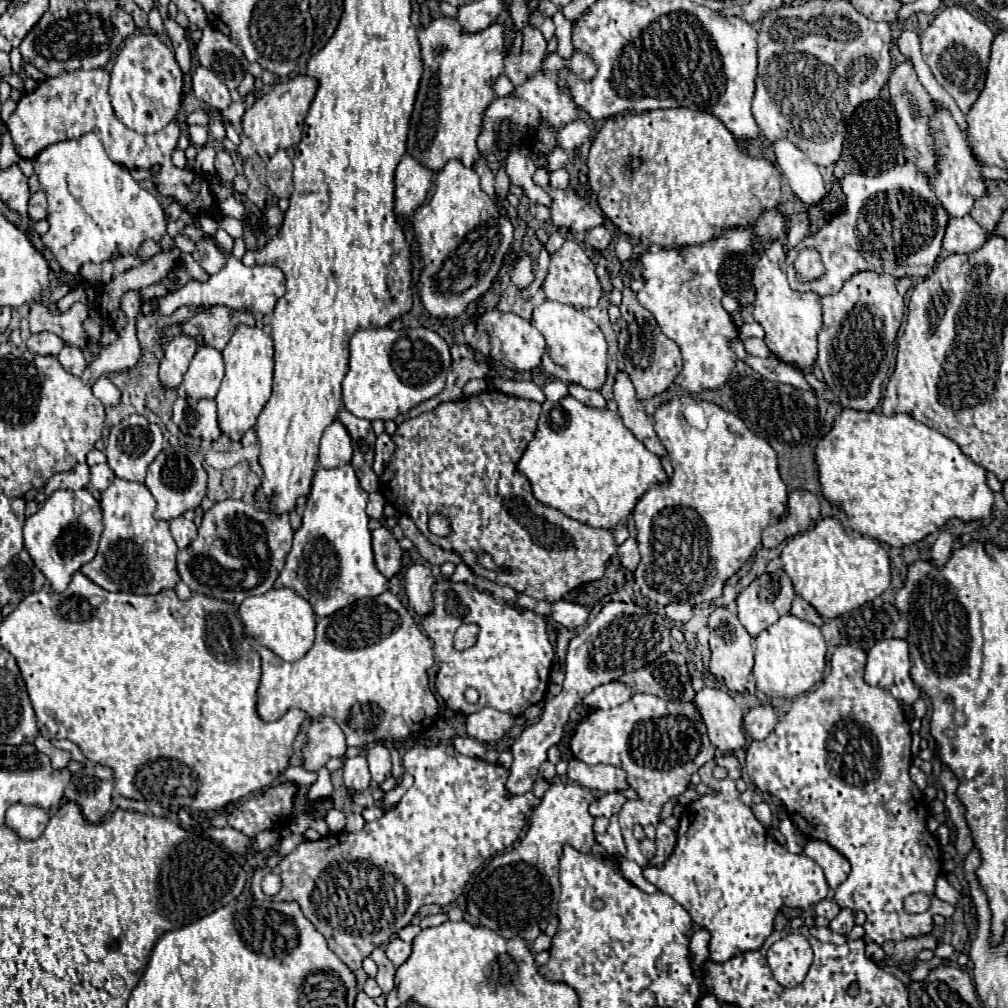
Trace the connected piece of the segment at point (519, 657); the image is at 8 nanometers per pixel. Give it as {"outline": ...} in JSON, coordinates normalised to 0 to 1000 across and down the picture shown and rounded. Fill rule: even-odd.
{"outline":[[[437,575],[431,579],[429,591],[431,605],[429,609],[419,611],[417,621],[431,639],[431,655],[437,657],[433,685],[444,702],[464,710],[486,700],[506,710],[516,710],[524,700],[534,698],[540,692],[551,645],[544,637],[542,615],[538,611],[526,605],[514,605],[502,597],[492,597],[488,591],[460,577]],[[458,619],[472,619],[476,627],[470,641],[452,645],[450,629]],[[462,683],[472,683],[476,687],[472,698],[462,696]]]}

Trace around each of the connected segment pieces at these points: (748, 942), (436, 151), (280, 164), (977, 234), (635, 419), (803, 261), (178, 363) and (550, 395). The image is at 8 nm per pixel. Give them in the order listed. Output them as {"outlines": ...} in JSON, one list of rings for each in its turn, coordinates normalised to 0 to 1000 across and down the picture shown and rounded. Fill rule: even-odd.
{"outlines":[[[[724,748],[724,766],[718,774],[706,772],[708,760],[710,756],[704,754],[692,764],[692,768],[696,776],[710,788],[698,788],[677,804],[673,819],[673,837],[665,853],[657,861],[639,861],[639,871],[659,887],[667,889],[673,897],[677,897],[677,901],[685,907],[690,919],[704,925],[704,952],[716,956],[742,942],[752,942],[758,937],[758,933],[766,927],[768,911],[776,901],[782,899],[802,905],[808,897],[819,891],[821,877],[817,875],[817,865],[813,863],[813,859],[810,859],[810,855],[798,851],[796,847],[784,847],[780,839],[772,837],[760,825],[760,821],[750,813],[746,804],[740,798],[736,798],[734,786],[730,784],[730,774],[736,768],[732,752]]],[[[437,16],[415,32],[415,40],[419,46],[421,75],[407,119],[403,153],[417,159],[417,163],[429,171],[437,171],[440,163],[450,157],[466,167],[476,157],[472,137],[480,109],[484,101],[492,97],[488,81],[500,69],[504,28],[492,22],[478,32],[460,34],[454,20]]],[[[276,149],[268,161],[264,163],[264,181],[266,187],[276,196],[288,196],[290,192],[290,159],[286,157],[284,149]]],[[[958,212],[954,216],[940,218],[935,244],[942,252],[960,252],[970,248],[976,242],[978,234],[980,232],[974,228],[974,224]]],[[[615,367],[611,371],[611,379],[609,379],[609,397],[613,403],[613,411],[619,419],[619,423],[651,452],[659,452],[661,446],[657,442],[657,438],[653,437],[651,429],[649,429],[649,421],[647,415],[641,413],[639,409],[639,401],[631,395],[629,391],[629,383],[623,375],[623,371],[619,367]]],[[[796,248],[788,264],[790,264],[794,278],[808,278],[817,272],[817,264],[810,248]]],[[[179,331],[169,337],[163,357],[159,359],[159,379],[163,385],[177,385],[181,379],[181,373],[187,367],[188,357],[192,355],[196,347],[196,339],[190,333]]],[[[550,377],[550,379],[546,379],[546,381],[540,383],[540,391],[542,391],[544,397],[554,399],[556,395],[563,393],[563,383],[560,379],[556,379],[556,377]]]]}

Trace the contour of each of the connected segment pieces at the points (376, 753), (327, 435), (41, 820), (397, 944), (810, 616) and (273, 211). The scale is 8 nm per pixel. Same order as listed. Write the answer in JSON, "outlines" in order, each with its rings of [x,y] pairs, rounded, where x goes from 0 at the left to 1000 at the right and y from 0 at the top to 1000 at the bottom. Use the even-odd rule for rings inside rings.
{"outlines":[[[[373,738],[365,742],[365,762],[369,768],[369,778],[371,782],[377,782],[377,778],[387,770],[389,756],[387,756],[387,746],[381,738]]],[[[329,419],[319,431],[317,452],[315,452],[317,462],[323,466],[335,464],[345,460],[347,454],[349,454],[349,440],[343,425],[337,419]]],[[[12,798],[6,804],[6,819],[12,821],[22,833],[36,833],[44,825],[48,812],[50,808],[38,800]]],[[[389,931],[389,933],[385,935],[385,938],[383,938],[383,948],[385,948],[385,952],[387,952],[391,958],[401,956],[401,954],[405,952],[407,944],[409,944],[409,937],[407,937],[407,935],[401,935],[401,933],[397,933],[397,931]]],[[[790,591],[790,593],[788,593],[784,609],[786,609],[786,611],[790,611],[790,613],[794,613],[794,615],[800,615],[800,617],[804,617],[804,619],[808,619],[808,621],[812,621],[812,623],[817,619],[815,611],[813,611],[813,609],[810,609],[810,605],[808,605],[802,597],[798,597],[794,591]]],[[[266,204],[264,206],[264,218],[266,218],[266,224],[276,226],[280,222],[280,218],[282,218],[282,212],[280,212],[280,208],[276,204]]]]}

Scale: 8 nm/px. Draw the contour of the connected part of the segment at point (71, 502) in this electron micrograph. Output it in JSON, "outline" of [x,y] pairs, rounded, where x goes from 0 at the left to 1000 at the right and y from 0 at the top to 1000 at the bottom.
{"outline":[[[56,486],[36,510],[26,514],[22,524],[24,544],[28,546],[34,560],[42,565],[50,581],[56,587],[63,587],[79,562],[95,552],[101,524],[99,498],[87,486]]]}

